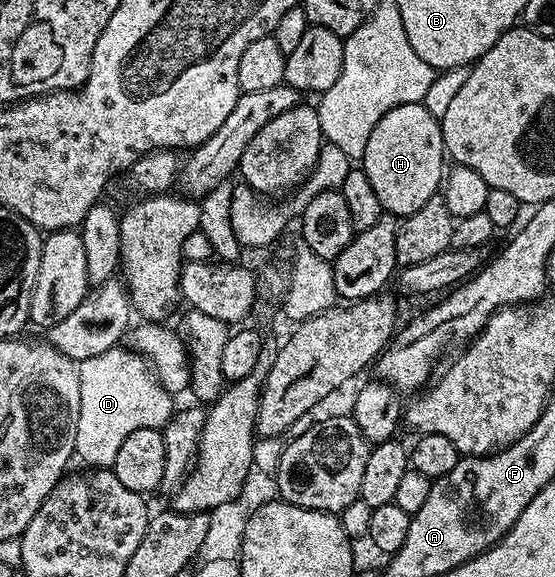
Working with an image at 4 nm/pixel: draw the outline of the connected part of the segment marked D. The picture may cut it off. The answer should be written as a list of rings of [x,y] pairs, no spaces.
[[[115,347],[104,351],[104,355],[92,355],[92,359],[77,362],[78,378],[80,379],[80,411],[76,423],[76,443],[74,457],[83,461],[83,466],[96,469],[111,468],[120,452],[124,439],[132,435],[132,431],[141,429],[165,429],[170,418],[176,412],[175,398],[154,376],[150,362],[141,353],[133,349]]]

